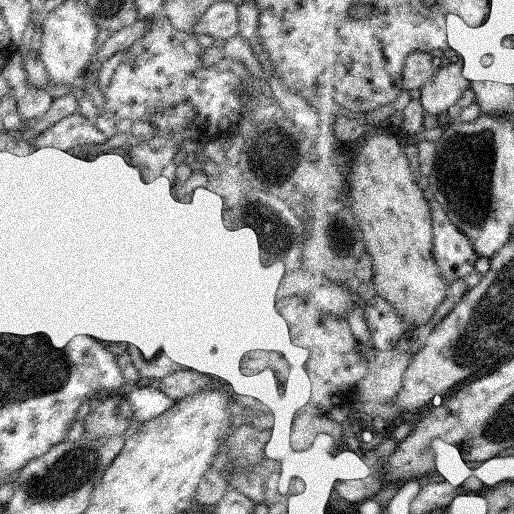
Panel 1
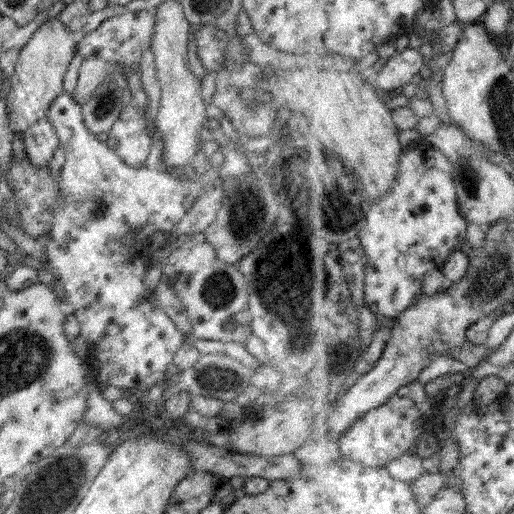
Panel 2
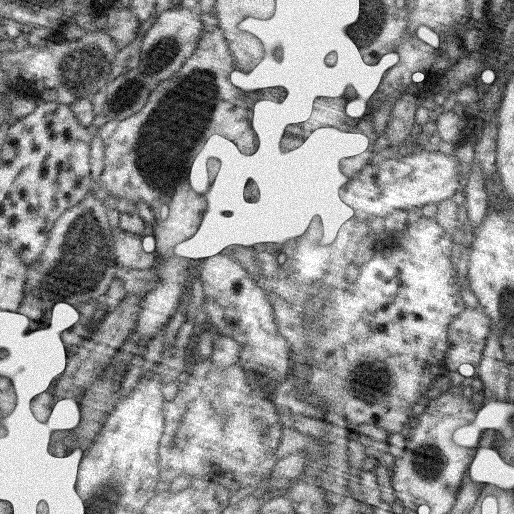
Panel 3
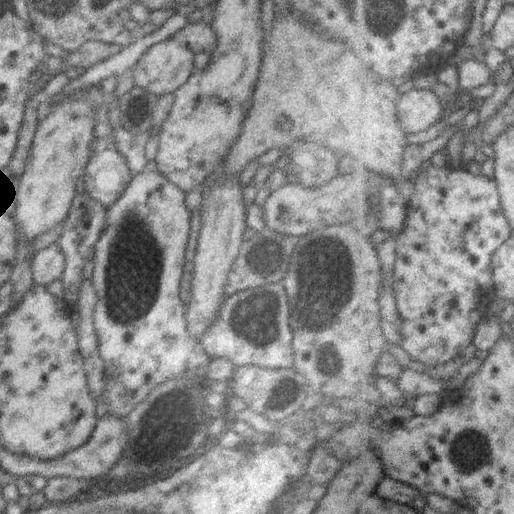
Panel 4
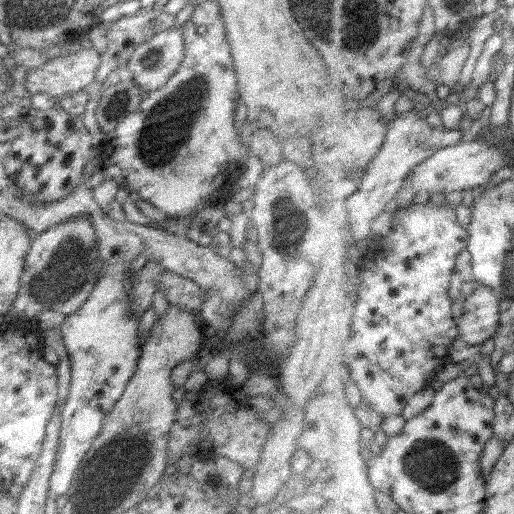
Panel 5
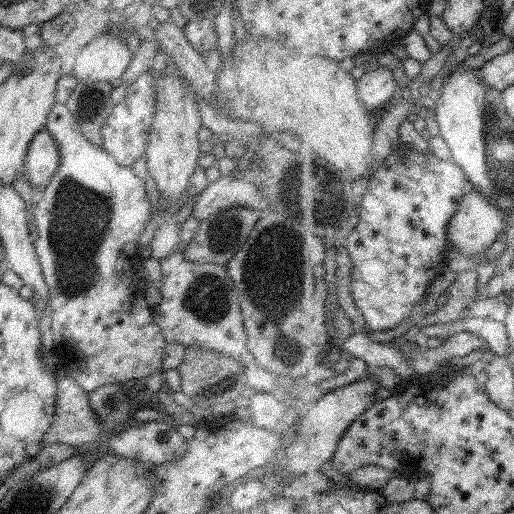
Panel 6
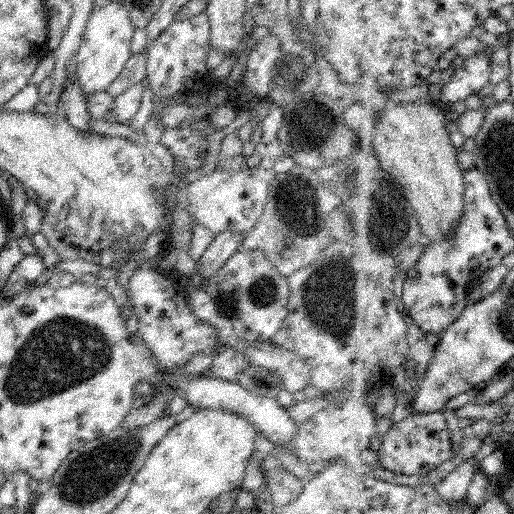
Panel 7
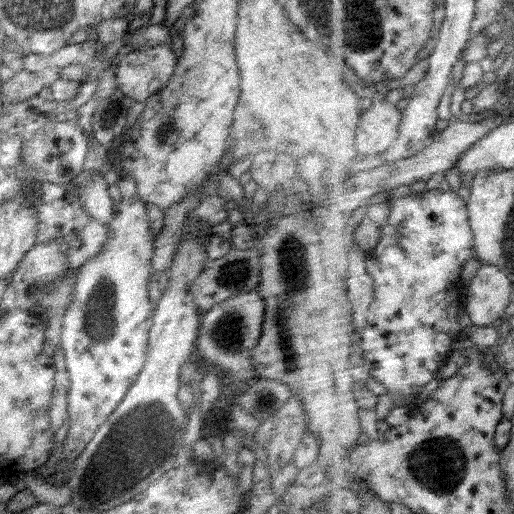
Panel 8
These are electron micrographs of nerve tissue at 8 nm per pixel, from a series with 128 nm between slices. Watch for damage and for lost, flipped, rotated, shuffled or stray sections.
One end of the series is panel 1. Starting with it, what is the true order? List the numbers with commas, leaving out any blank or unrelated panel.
1, 7, 2, 6, 4, 8, 5, 3

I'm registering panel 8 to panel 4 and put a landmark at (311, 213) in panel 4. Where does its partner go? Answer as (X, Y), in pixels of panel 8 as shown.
(288, 225)

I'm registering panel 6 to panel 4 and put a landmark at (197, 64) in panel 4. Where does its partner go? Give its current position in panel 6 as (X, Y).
(143, 48)

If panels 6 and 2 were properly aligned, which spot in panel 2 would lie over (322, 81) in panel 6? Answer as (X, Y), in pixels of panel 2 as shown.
(329, 75)

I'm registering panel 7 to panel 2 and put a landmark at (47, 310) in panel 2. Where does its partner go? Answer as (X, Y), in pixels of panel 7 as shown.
(88, 309)

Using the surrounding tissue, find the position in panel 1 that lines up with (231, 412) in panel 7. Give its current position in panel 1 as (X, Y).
(180, 433)

